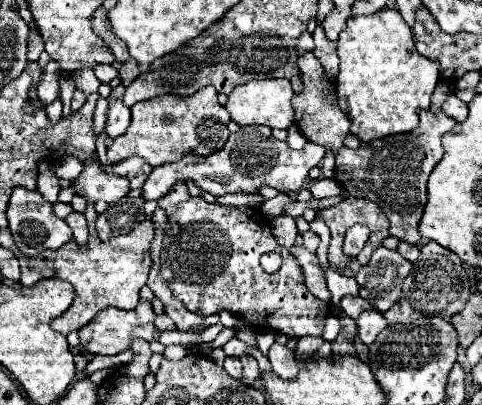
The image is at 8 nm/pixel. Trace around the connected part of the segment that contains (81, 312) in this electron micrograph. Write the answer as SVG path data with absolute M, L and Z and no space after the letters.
M88 202L84 216L88 220L88 230L90 230L90 240L84 248L76 246L76 242L68 242L60 250L44 250L44 254L40 254L38 258L28 258L20 252L16 254L20 260L20 268L22 268L20 282L24 286L32 286L42 278L62 278L62 280L68 280L74 284L74 288L76 288L74 304L60 318L52 320L52 324L50 324L54 330L58 330L62 334L80 330L104 308L110 308L110 306L120 308L120 310L136 308L138 298L140 298L138 292L146 284L146 278L148 278L148 272L152 266L150 242L154 238L154 224L150 220L140 222L132 232L128 232L124 236L114 236L114 238L102 242L94 228L96 210L94 210L92 202Z

